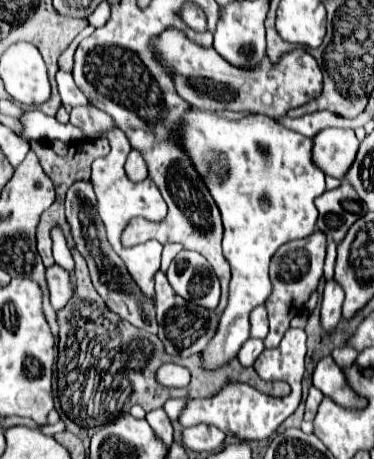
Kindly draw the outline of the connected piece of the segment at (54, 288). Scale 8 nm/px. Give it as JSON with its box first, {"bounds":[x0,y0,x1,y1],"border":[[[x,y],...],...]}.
{"bounds":[46,265,74,311],"border":[[[52,265],[46,269],[46,283],[48,283],[48,293],[50,293],[50,305],[56,311],[62,309],[74,293],[70,287],[70,273],[64,271],[60,265]]]}

